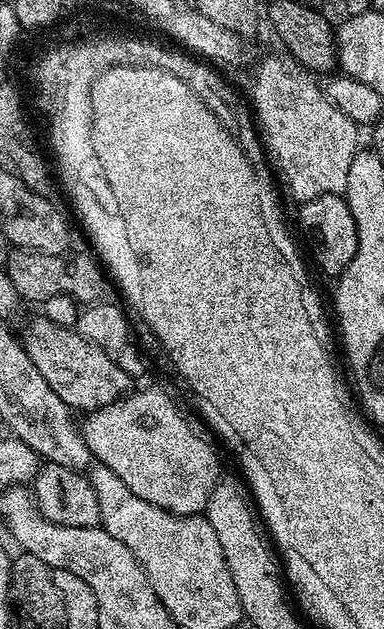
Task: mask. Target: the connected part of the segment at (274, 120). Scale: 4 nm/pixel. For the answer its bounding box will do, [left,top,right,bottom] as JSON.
[250,54,360,204]

